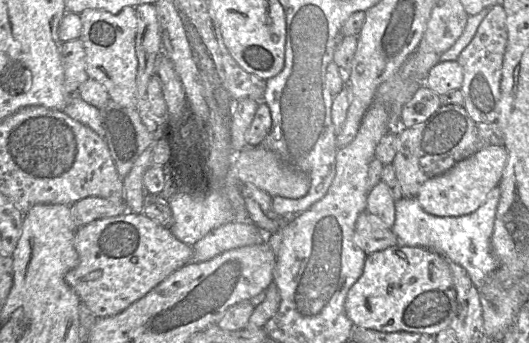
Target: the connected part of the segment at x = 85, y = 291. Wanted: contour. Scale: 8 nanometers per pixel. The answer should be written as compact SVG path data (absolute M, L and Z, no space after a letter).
M130 211L78 227L74 244L78 264L65 281L97 318L121 313L193 257L192 247L179 241L170 228Z

